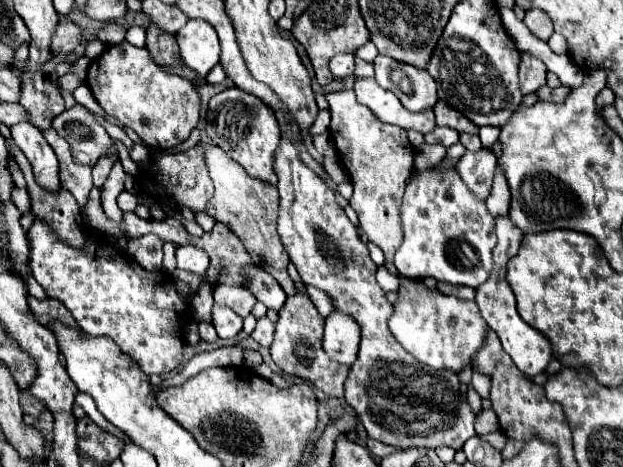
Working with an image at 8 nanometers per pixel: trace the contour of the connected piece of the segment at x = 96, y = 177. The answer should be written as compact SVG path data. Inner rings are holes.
M116 154L106 155L99 159L92 168L92 178L95 187L102 187L105 183L114 163L118 160Z

